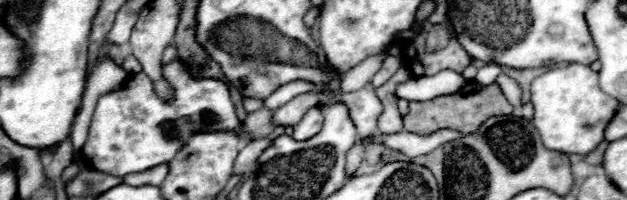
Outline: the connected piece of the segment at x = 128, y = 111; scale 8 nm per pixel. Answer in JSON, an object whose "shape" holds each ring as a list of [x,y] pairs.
{"shape":[[[174,59],[162,65],[162,77],[172,87],[172,99],[160,99],[154,91],[152,79],[144,71],[130,75],[128,81],[98,99],[92,115],[88,139],[80,151],[82,159],[92,163],[94,169],[124,177],[134,171],[144,171],[160,163],[168,163],[188,139],[200,131],[236,131],[244,133],[244,125],[236,115],[232,95],[222,79],[194,77],[188,65]]]}

